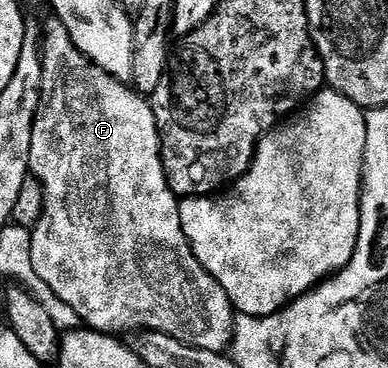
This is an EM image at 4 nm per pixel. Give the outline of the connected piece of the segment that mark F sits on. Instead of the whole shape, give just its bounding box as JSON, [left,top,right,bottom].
[31,17,235,351]

